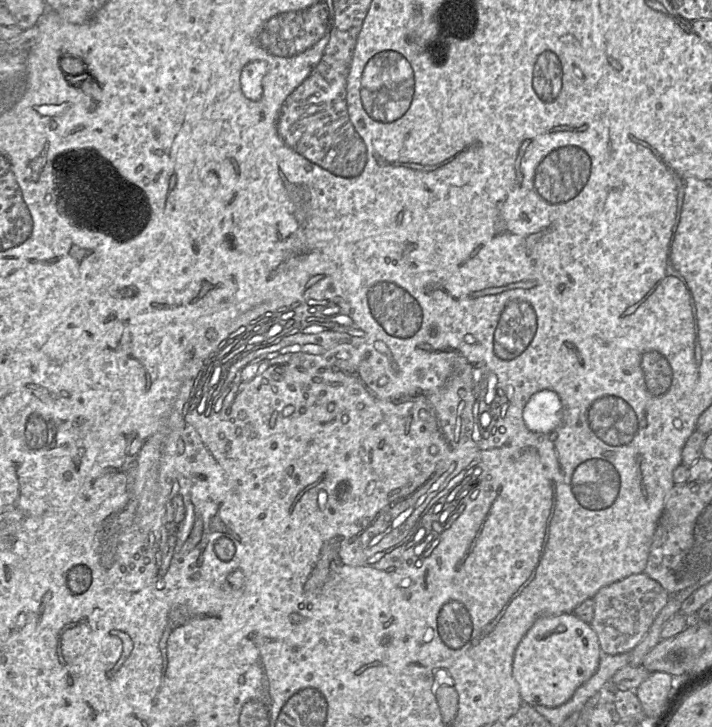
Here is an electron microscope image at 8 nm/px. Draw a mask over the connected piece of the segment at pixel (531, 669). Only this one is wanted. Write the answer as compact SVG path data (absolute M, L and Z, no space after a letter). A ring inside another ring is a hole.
M572 612L538 618L519 642L513 658L512 674L523 703L558 707L597 671L601 649L590 624Z

